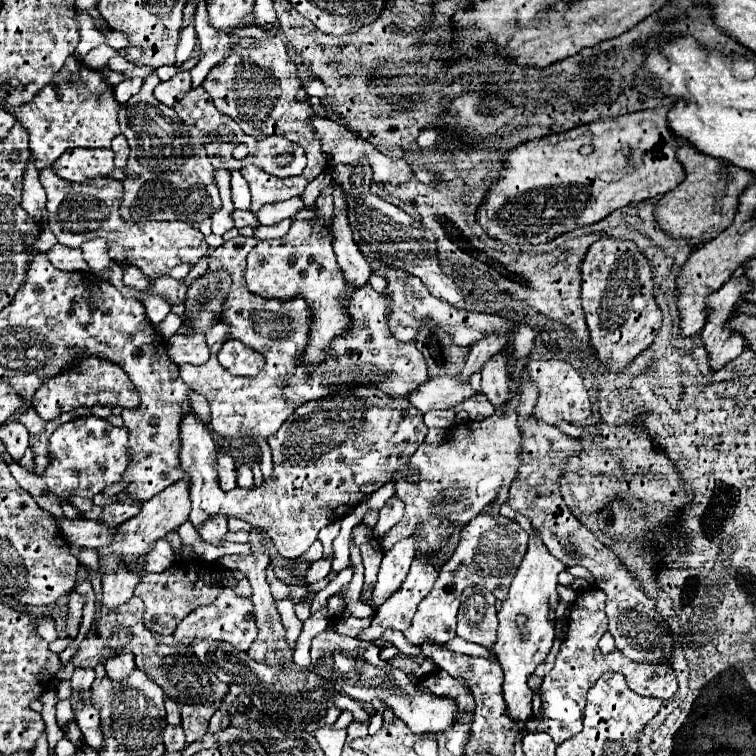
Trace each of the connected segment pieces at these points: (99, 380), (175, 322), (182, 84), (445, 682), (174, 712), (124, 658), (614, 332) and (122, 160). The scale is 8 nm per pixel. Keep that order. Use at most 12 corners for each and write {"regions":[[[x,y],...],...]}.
{"regions":[[[100,358],[46,380],[34,394],[44,420],[82,406],[140,400],[126,372]],[[168,314],[158,332],[164,338],[176,334],[182,326],[182,320],[176,314]],[[190,72],[156,86],[156,100],[174,108],[190,90]],[[436,670],[416,684],[450,696],[456,704],[474,704],[462,680]],[[166,698],[166,720],[170,726],[180,724],[180,704]],[[126,652],[106,660],[106,674],[116,682],[136,668],[134,656]],[[600,238],[582,264],[598,358],[620,372],[660,330],[652,266]],[[122,134],[112,140],[116,168],[124,168],[130,148]]]}

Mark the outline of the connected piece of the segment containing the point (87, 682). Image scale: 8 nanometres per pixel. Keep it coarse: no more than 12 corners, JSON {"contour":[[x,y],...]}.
{"contour":[[76,668],[72,674],[72,690],[90,688],[94,670]]}

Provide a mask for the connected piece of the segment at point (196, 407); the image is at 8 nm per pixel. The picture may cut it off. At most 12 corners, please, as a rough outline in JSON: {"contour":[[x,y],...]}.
{"contour":[[194,391],[189,398],[200,422],[210,422],[208,400]]}

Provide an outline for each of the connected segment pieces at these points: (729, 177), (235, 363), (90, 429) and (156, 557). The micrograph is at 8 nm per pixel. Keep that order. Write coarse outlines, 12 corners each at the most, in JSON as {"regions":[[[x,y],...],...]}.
{"regions":[[[676,152],[686,178],[656,200],[662,232],[698,248],[732,224],[754,174]],[[238,340],[222,344],[218,362],[234,376],[256,376],[264,356]],[[96,416],[50,438],[42,478],[62,500],[92,500],[130,462],[128,432]],[[160,538],[140,566],[164,572],[174,562],[170,544]]]}

